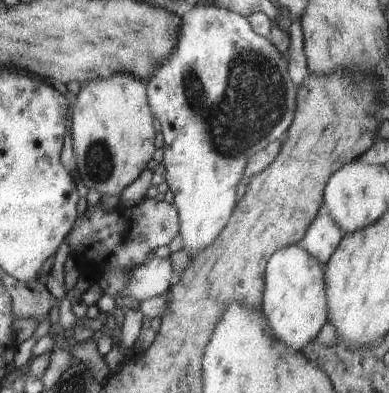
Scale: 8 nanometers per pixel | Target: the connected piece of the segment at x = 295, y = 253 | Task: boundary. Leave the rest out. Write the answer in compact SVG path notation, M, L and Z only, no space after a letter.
M300 243L276 250L267 261L262 296L263 314L273 332L273 338L287 348L293 348L295 352L302 352L328 321L325 265L321 264L321 260L313 258L313 254L305 248L301 248Z

